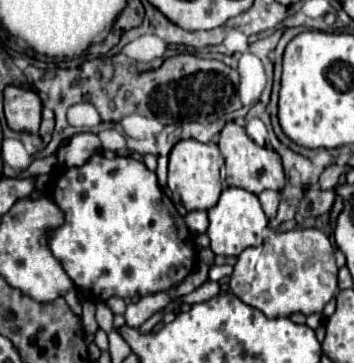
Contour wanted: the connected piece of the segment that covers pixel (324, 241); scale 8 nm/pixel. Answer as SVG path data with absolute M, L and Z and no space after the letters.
M293 229L287 233L277 233L277 247L259 245L245 249L235 263L235 271L231 275L231 291L247 305L263 311L267 317L287 317L291 313L321 313L323 307L335 297L337 293L337 265L333 257L333 245L329 243L327 235L319 229Z

